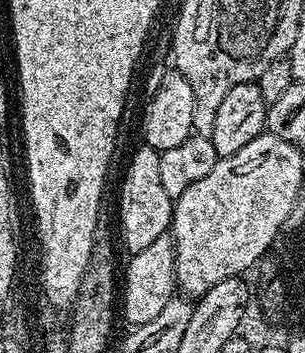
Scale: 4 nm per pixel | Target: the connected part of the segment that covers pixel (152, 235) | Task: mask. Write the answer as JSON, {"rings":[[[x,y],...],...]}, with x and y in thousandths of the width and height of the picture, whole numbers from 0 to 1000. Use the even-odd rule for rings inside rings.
{"rings":[[[456,414],[416,465],[403,524],[390,533],[390,646],[403,654],[403,691],[420,703],[420,717],[439,720],[475,708],[475,697],[515,686],[515,674],[551,666],[570,601],[567,558],[528,518],[521,431],[479,414]]]}

